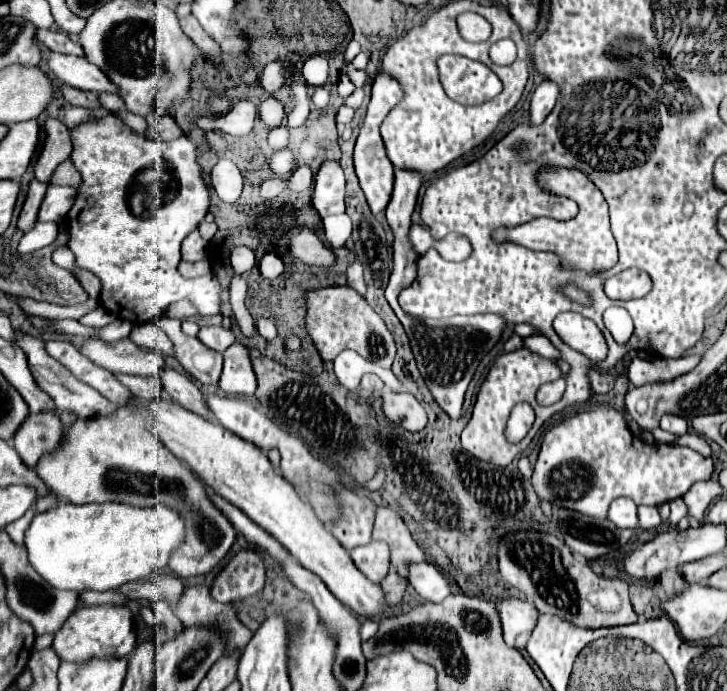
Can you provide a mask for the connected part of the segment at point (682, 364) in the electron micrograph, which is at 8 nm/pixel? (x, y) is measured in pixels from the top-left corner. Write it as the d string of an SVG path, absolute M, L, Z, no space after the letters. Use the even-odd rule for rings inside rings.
M700 354L694 356L682 356L678 360L646 360L633 359L628 368L628 380L635 387L644 385L644 382L650 380L672 380L680 374L690 372L692 368L696 368L696 364L700 362Z

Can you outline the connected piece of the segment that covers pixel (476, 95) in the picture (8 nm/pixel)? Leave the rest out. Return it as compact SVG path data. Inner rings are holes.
M444 54L438 58L437 66L443 69L444 77L440 80L444 91L458 104L484 104L502 92L500 78L482 62L458 54Z

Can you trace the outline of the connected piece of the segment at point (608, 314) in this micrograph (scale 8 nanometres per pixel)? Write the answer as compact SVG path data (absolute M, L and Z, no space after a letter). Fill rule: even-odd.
M620 306L608 308L604 312L604 324L618 344L622 344L622 346L628 344L628 340L632 336L632 318L624 308L620 308Z

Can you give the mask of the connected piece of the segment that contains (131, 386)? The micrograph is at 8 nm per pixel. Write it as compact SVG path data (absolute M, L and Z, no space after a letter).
M118 374L120 382L126 384L126 388L138 396L138 398L144 398L144 400L164 400L166 394L162 392L162 384L158 384L156 378L144 378L144 376L124 376L124 374Z

